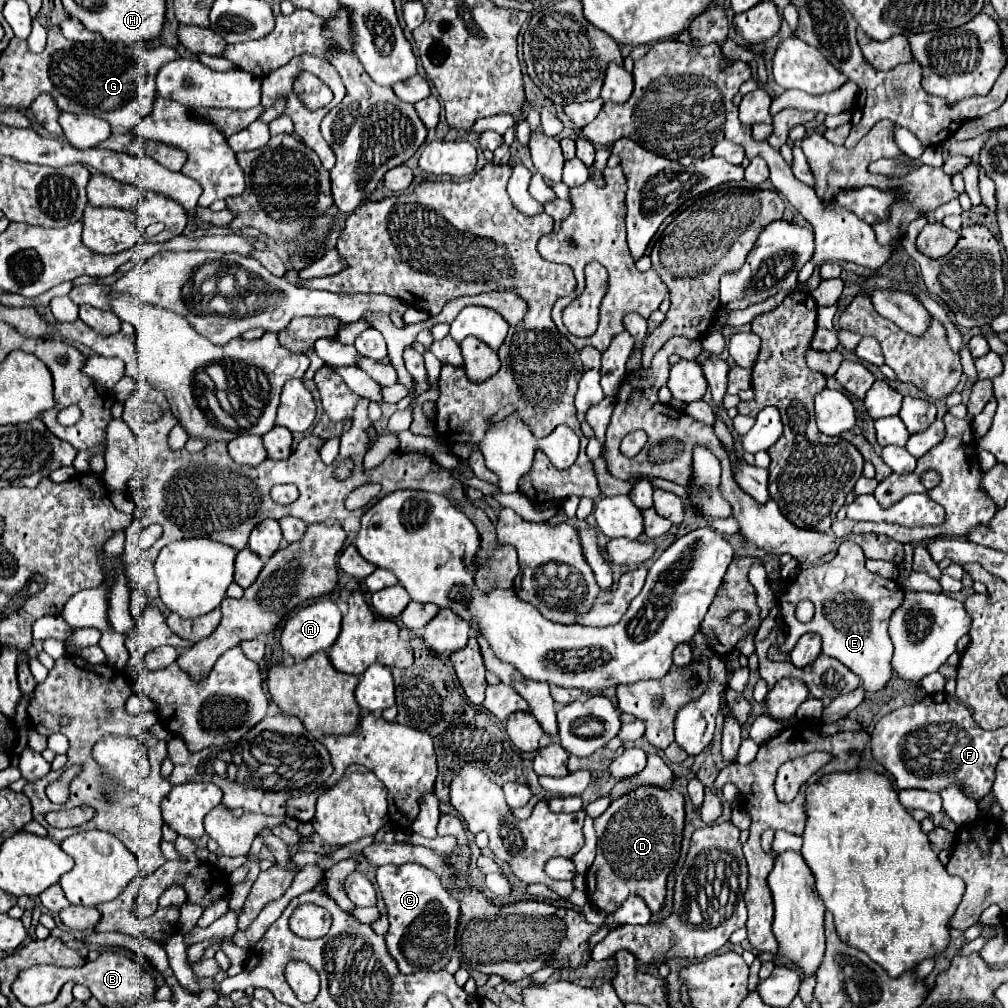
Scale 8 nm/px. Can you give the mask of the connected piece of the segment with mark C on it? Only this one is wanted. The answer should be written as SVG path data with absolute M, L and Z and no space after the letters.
M389 864L377 868L377 886L389 914L389 930L385 934L387 952L397 962L399 970L403 974L443 970L455 950L459 904L443 888L439 876L421 864Z

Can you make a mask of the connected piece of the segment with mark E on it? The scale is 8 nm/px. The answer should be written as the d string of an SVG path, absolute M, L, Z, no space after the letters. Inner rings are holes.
M843 542L833 562L799 570L797 578L787 582L779 594L781 616L787 626L787 638L779 650L789 654L803 634L815 632L823 638L823 654L837 658L851 672L855 672L861 678L865 692L879 692L885 688L893 674L893 644L887 628L891 614L903 604L903 598L905 592L895 580L871 574L865 568L865 556L859 544ZM799 598L809 598L815 604L815 616L807 624L795 618L795 606Z

